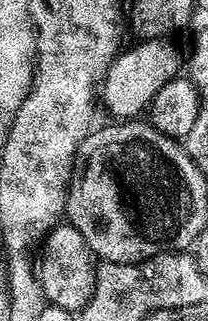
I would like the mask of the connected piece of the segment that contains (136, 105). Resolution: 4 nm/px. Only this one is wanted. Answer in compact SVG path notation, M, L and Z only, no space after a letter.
M149 38L138 46L122 49L116 60L109 65L105 81L100 87L99 94L105 97L105 106L117 120L133 120L144 115L153 101L155 92L167 84L167 80L178 77L183 70L183 54L177 51L173 42L165 38Z

